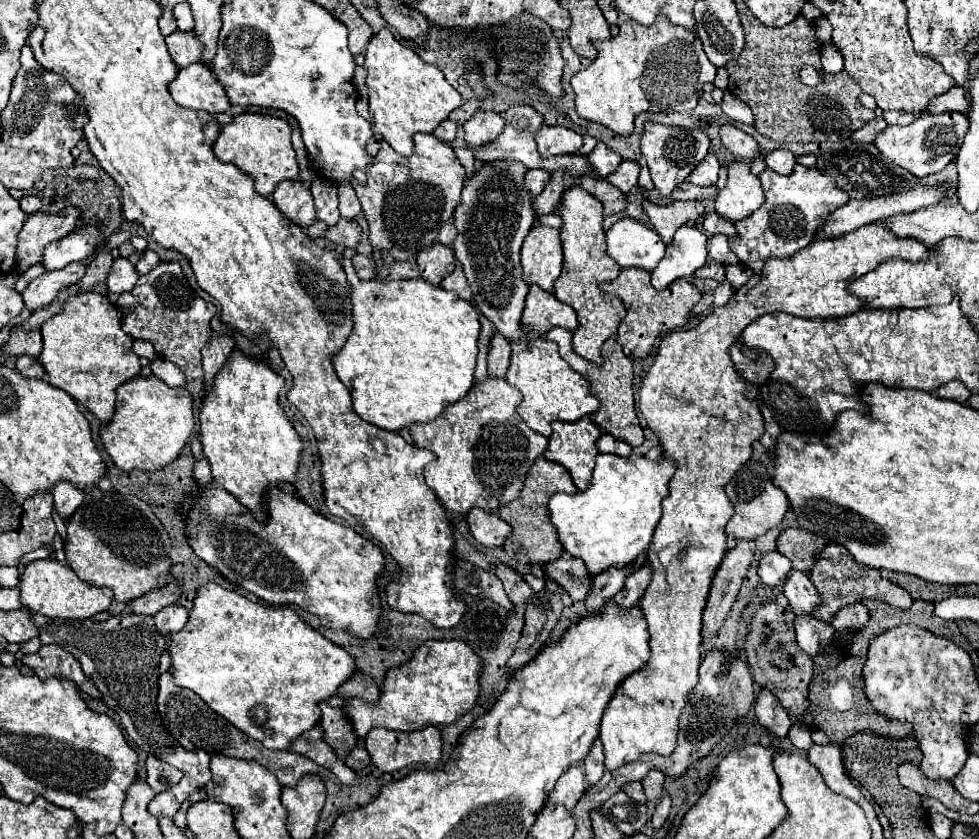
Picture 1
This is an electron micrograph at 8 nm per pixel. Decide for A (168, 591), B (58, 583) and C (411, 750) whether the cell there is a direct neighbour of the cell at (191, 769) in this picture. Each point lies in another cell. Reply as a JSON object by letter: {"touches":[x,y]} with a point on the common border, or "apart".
{"A":{"touches":[143,614]},"B":{"touches":[60,617]},"C":"apart"}

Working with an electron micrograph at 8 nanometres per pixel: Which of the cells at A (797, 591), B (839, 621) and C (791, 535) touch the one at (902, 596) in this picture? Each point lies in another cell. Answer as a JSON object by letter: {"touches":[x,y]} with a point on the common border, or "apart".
{"A":{"touches":[816,592]},"B":{"touches":[842,608]},"C":{"touches":[815,558]}}

